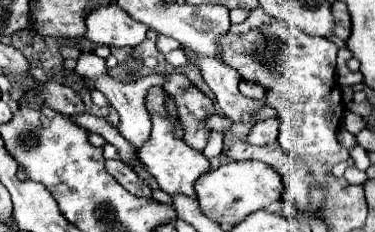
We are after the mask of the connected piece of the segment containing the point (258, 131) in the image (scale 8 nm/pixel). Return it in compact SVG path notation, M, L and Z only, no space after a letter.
M278 118L262 120L256 126L252 126L252 130L248 134L248 142L256 144L256 146L266 146L270 142L276 142L278 128L280 128L280 120Z

